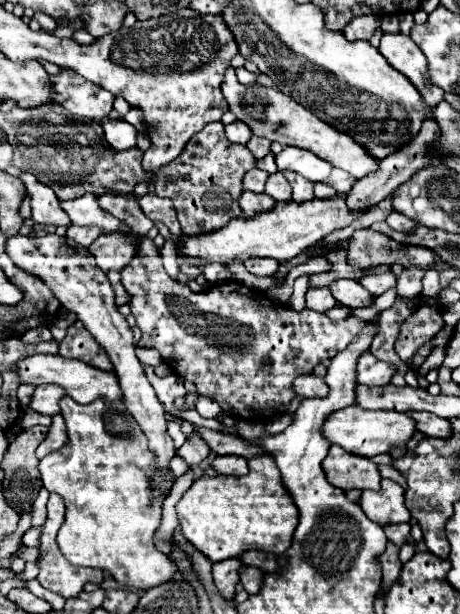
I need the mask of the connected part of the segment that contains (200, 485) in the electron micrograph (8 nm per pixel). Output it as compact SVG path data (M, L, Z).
M268 452L258 454L258 458L248 460L250 472L246 476L202 476L198 478L190 490L176 504L176 512L180 518L180 530L184 538L200 550L210 562L220 562L226 558L234 558L244 550L262 550L280 556L292 544L292 534L298 524L298 508L286 488L282 486L282 478L278 478L278 466Z

